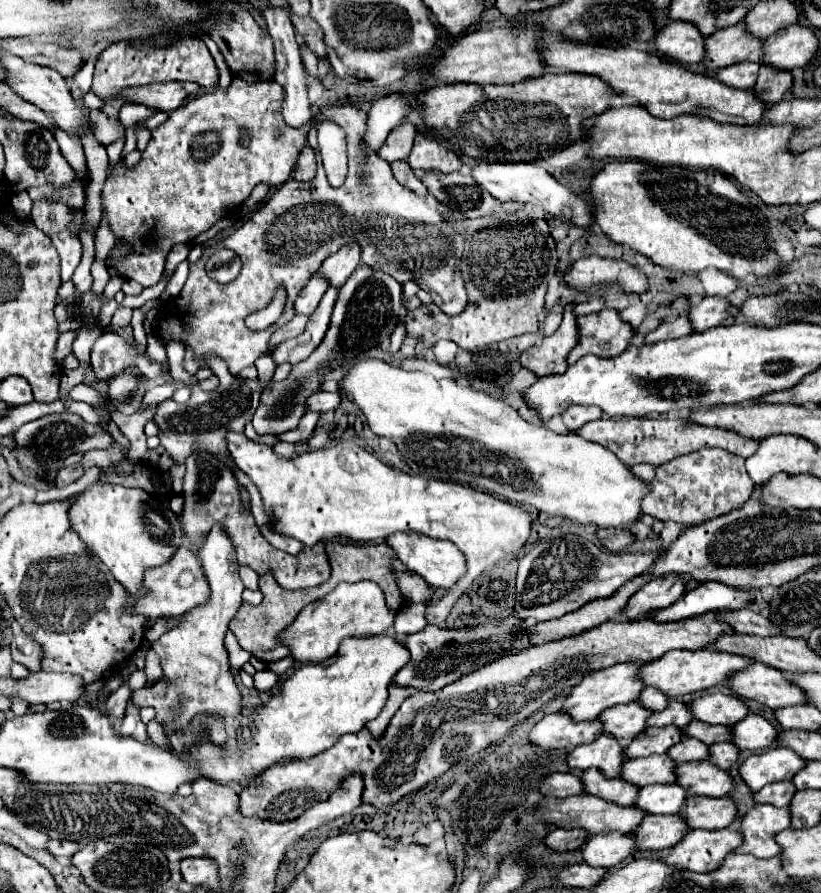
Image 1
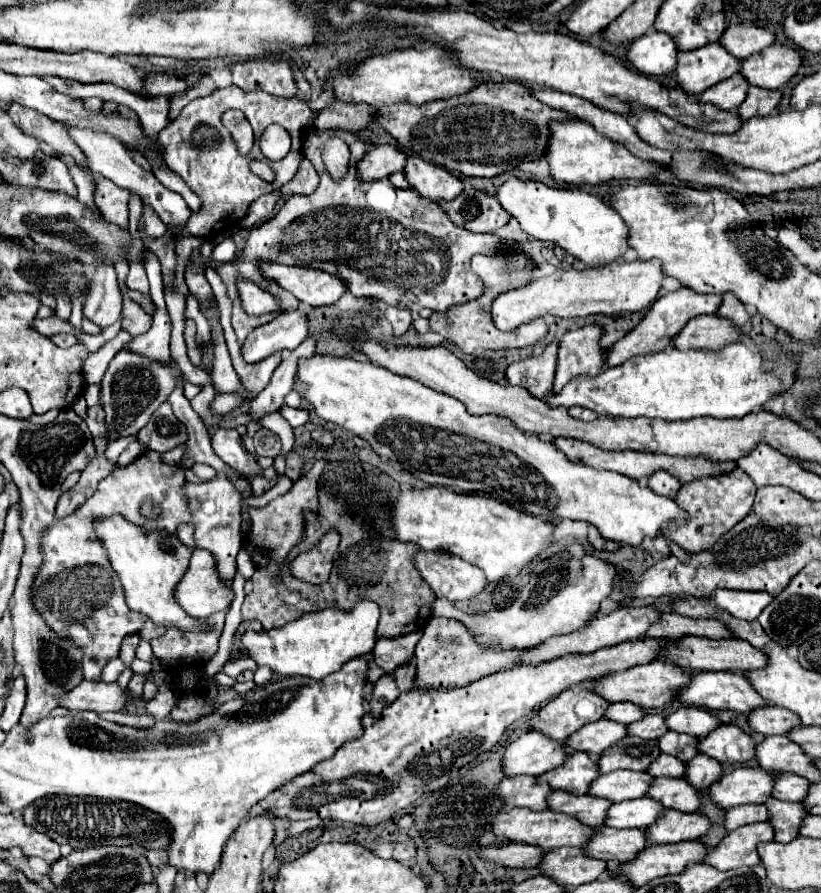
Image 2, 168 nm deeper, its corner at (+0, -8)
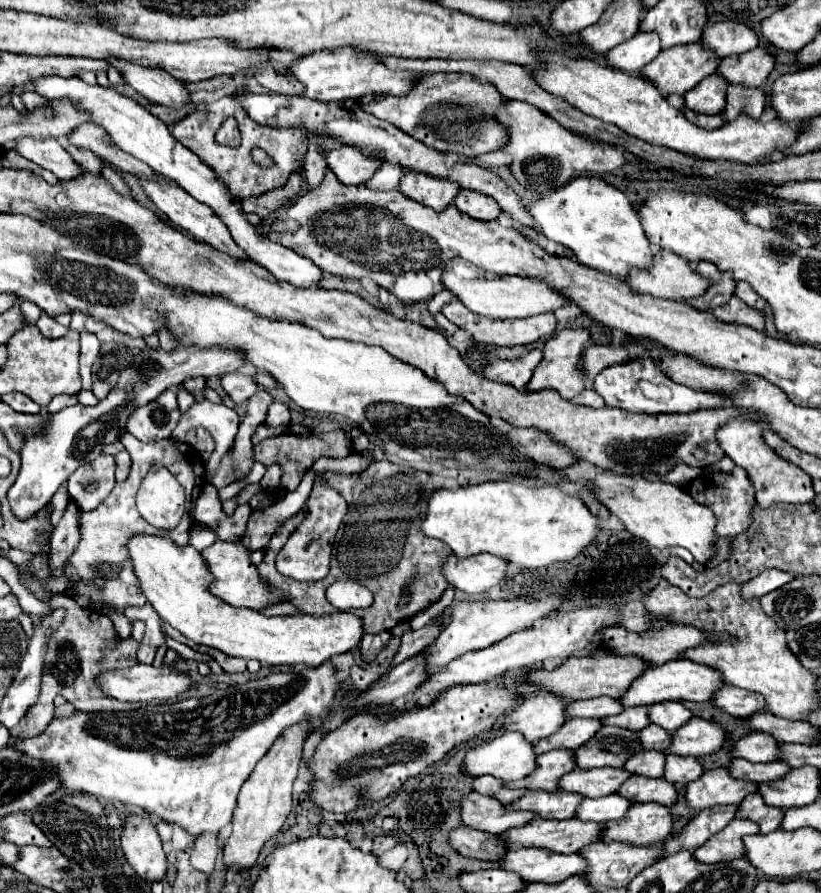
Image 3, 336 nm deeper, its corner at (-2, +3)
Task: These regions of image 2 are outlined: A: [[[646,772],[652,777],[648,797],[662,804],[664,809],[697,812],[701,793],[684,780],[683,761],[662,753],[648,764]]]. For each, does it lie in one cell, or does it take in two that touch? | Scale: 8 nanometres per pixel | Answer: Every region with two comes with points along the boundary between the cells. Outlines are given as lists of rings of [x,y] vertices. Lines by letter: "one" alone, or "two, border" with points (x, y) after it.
A: two, border (683, 778), (662, 776), (652, 779)

